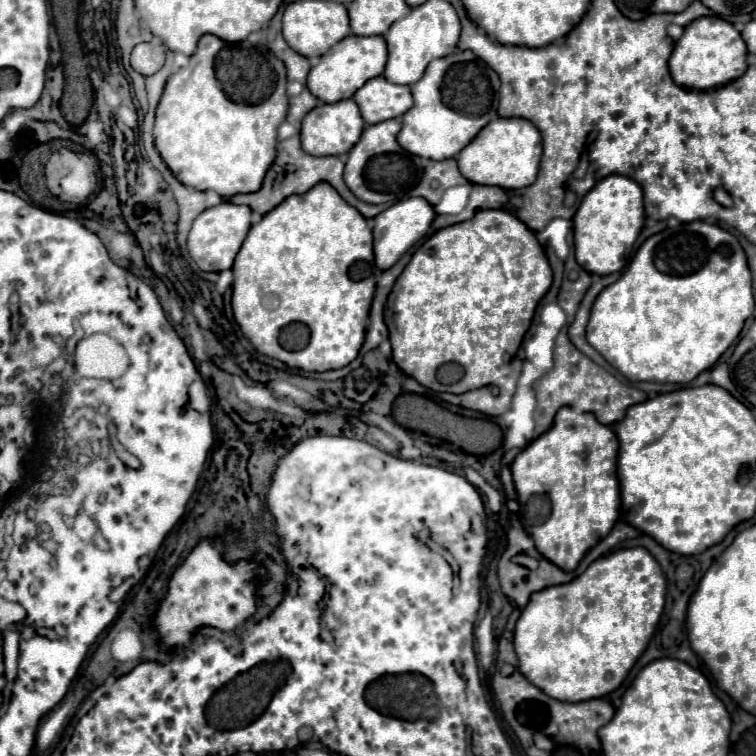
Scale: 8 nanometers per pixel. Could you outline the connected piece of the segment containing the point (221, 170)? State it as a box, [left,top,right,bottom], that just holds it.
[155,33,288,198]

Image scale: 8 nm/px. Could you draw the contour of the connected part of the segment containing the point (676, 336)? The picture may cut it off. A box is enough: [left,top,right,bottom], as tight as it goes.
[586,220,752,384]

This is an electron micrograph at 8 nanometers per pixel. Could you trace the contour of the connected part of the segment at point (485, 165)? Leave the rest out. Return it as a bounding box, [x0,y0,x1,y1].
[456,118,542,190]

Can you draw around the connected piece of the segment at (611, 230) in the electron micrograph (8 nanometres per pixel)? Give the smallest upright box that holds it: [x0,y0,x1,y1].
[574,176,644,274]

